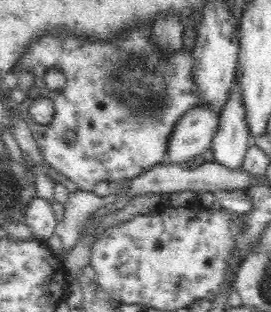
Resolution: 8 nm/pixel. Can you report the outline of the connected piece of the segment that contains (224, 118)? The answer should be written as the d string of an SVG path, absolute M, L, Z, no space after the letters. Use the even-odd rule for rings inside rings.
M233 74L233 81L220 114L219 132L215 136L212 150L215 161L229 168L240 168L251 146L251 126L247 121L241 76Z

